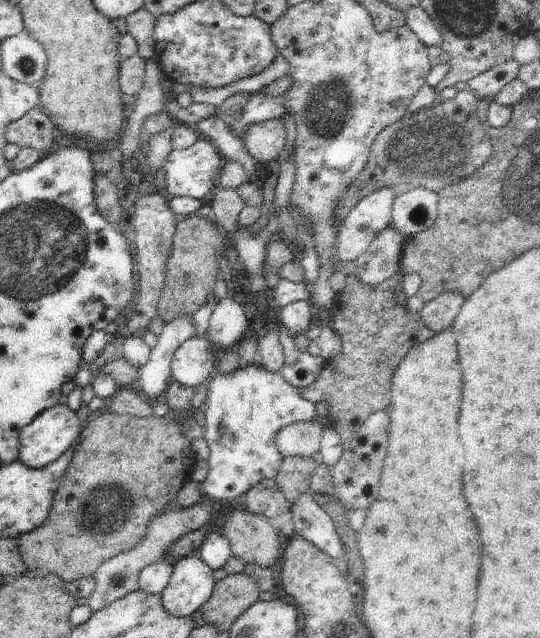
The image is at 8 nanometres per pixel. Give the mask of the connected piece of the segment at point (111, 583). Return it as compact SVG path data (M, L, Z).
M186 507L183 509L162 509L150 520L145 537L128 552L121 552L110 560L103 562L94 574L95 587L87 598L87 605L93 612L105 606L110 606L116 600L139 589L139 574L143 568L158 561L168 561L168 556L174 545L187 534L202 528L213 518L218 516L218 510L204 507Z

